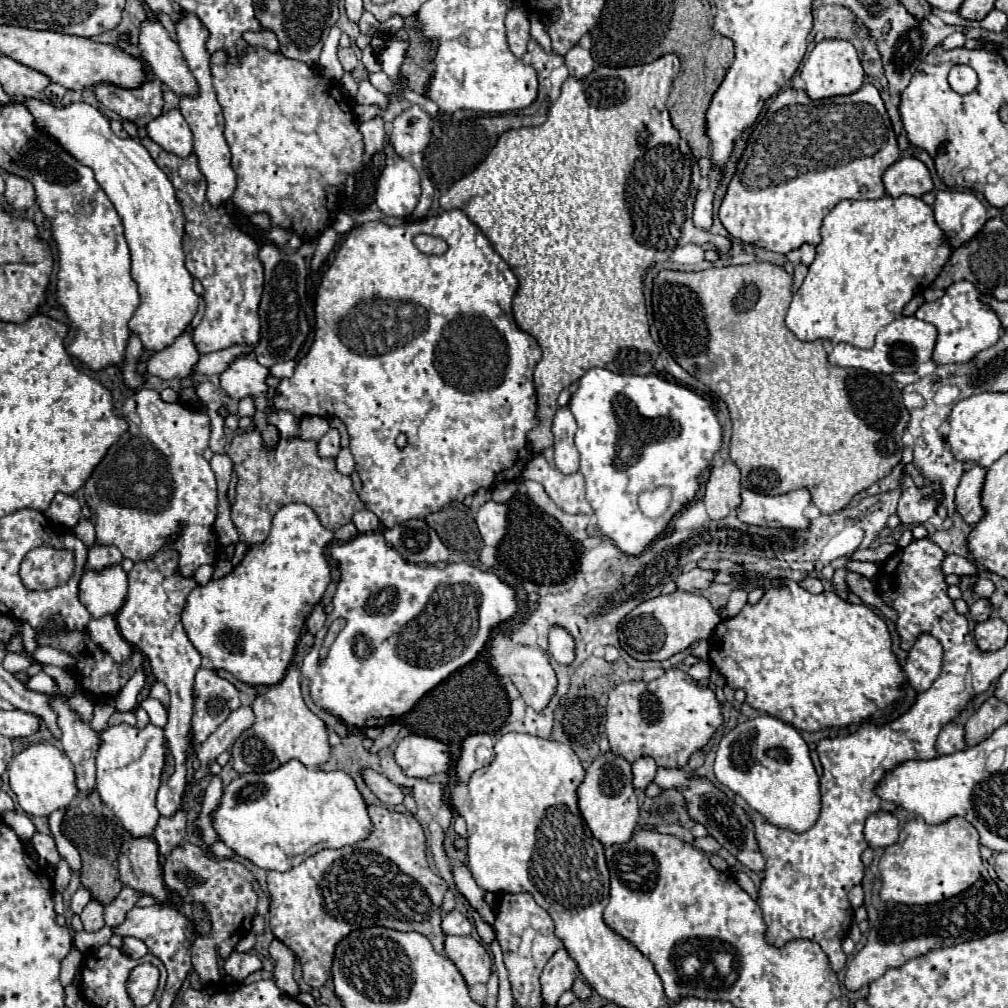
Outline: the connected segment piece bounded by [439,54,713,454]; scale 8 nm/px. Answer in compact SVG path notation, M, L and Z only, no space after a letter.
M665 54L649 64L639 64L639 66L625 66L625 68L609 68L609 66L599 66L595 68L589 76L585 78L567 78L561 86L561 96L553 102L547 122L535 128L517 128L517 130L507 130L499 136L497 144L493 150L487 154L487 158L465 178L457 180L441 198L439 204L443 210L461 210L467 214L467 218L481 228L481 232L489 238L493 248L499 252L499 256L509 264L513 274L519 280L517 294L511 304L511 318L515 324L531 334L543 352L541 362L535 368L535 386L537 386L537 396L539 396L539 426L533 428L527 438L533 446L535 452L545 452L547 448L553 446L553 434L551 434L551 422L557 410L557 396L563 388L571 386L577 382L587 370L591 368L605 368L615 374L637 374L637 376L647 376L653 372L653 364L659 358L659 348L653 342L649 334L649 322L645 316L645 300L643 300L643 284L641 278L645 270L657 262L663 262L669 258L669 254L681 246L681 244L705 244L713 242L711 232L699 230L693 226L693 210L695 210L695 198L699 192L699 182L701 174L695 168L695 158L691 156L691 150L685 142L681 142L679 132L673 128L669 120L669 110L665 106L667 96L671 92L671 84L679 72L679 58L675 54Z

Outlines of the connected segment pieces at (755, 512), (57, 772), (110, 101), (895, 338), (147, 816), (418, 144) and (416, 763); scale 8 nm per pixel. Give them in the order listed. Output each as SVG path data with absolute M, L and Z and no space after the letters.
M741 490L741 504L737 506L735 514L745 524L755 526L771 526L771 528L807 528L809 520L803 516L803 508L811 502L811 494L807 490L789 492L783 496L765 496L751 490Z
M33 744L19 752L7 766L11 790L17 796L19 806L29 816L49 816L59 808L67 808L69 802L77 796L75 772L67 754L57 750L53 744Z
M119 36L117 46L139 58L143 62L145 72L151 76L151 80L143 82L137 88L121 88L115 84L95 84L93 92L95 98L109 110L117 112L123 120L131 120L135 126L145 128L149 120L153 120L155 116L161 114L163 108L163 96L161 96L161 82L153 76L149 64L143 60L141 50L137 46L131 46L129 36Z
M901 316L895 322L887 324L877 334L873 348L861 350L861 348L855 348L851 344L837 344L829 354L829 362L833 366L849 366L849 368L881 372L881 374L915 372L919 364L931 360L931 352L933 352L933 346L935 346L935 336L937 336L937 328L933 324L923 322L923 320L915 318L915 316L911 316L911 318Z
M123 722L107 726L99 732L99 738L97 792L103 804L119 818L119 822L131 836L151 836L161 816L155 808L155 794L161 784L161 770L165 764L163 730L153 724L135 728Z
M419 106L407 108L393 120L393 134L389 136L395 152L407 158L411 152L421 152L431 138L431 118Z
M409 734L397 742L393 750L395 762L407 776L429 778L449 768L449 750L443 742L427 736Z

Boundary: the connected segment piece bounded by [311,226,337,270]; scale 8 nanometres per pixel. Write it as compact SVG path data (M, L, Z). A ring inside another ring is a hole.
M327 226L323 230L323 234L319 236L319 240L317 240L317 250L315 250L313 260L311 260L311 268L313 270L317 270L321 266L321 262L327 258L327 254L333 250L335 240L337 240L337 232L333 230L333 226Z

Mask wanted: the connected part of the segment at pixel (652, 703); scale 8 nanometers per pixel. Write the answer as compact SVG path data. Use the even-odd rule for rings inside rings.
M679 668L645 684L639 680L619 684L607 702L605 732L611 750L629 762L651 756L661 768L685 768L691 754L701 750L723 724L721 704L709 686L701 686Z

